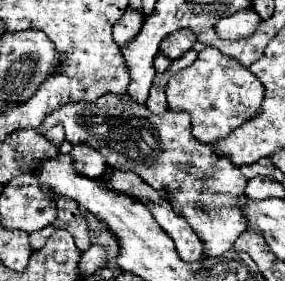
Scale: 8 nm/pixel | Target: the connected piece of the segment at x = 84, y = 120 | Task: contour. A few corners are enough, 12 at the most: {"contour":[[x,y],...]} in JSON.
{"contour":[[67,103],[73,145],[133,171],[185,217],[205,257],[245,231],[247,179],[193,139],[187,113]]}

